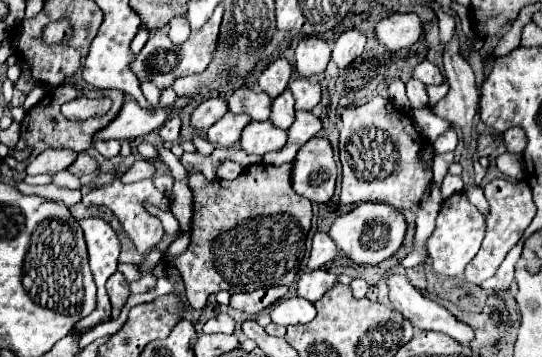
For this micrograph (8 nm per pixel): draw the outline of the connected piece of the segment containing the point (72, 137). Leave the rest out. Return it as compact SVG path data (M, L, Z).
M60 84L56 88L52 88L48 92L48 96L42 98L42 102L38 102L34 108L30 108L22 120L22 134L20 134L20 140L16 144L16 152L20 150L26 150L26 148L32 148L32 154L30 156L36 156L40 154L42 150L46 148L68 148L68 150L74 150L74 152L84 152L86 148L90 148L92 144L92 134L100 128L104 128L118 112L120 112L120 106L122 106L122 98L124 94L120 90L104 90L104 94L108 98L112 98L112 108L108 114L100 116L100 118L88 118L88 120L80 120L80 122L72 122L72 120L66 120L60 112L60 106L72 98L78 96L78 90L70 84Z

